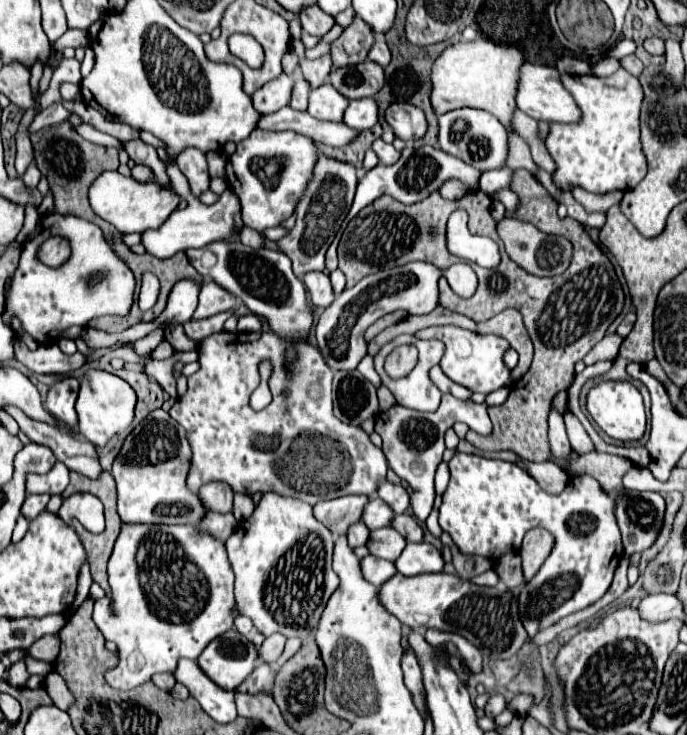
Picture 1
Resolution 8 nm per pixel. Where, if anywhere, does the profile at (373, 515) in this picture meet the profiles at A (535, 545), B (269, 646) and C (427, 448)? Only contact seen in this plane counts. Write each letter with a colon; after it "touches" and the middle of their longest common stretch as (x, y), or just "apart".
A: apart
B: apart
C: apart

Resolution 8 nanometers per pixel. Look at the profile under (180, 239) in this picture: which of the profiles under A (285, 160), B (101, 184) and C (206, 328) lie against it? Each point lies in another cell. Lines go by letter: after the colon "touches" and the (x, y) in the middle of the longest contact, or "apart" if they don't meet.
A: touches (238, 200)
B: touches (162, 223)
C: apart

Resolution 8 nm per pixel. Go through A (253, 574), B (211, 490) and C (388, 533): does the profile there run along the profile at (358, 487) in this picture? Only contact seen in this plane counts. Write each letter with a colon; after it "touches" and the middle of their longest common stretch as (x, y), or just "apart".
A: touches (290, 496)
B: touches (218, 480)
C: apart

